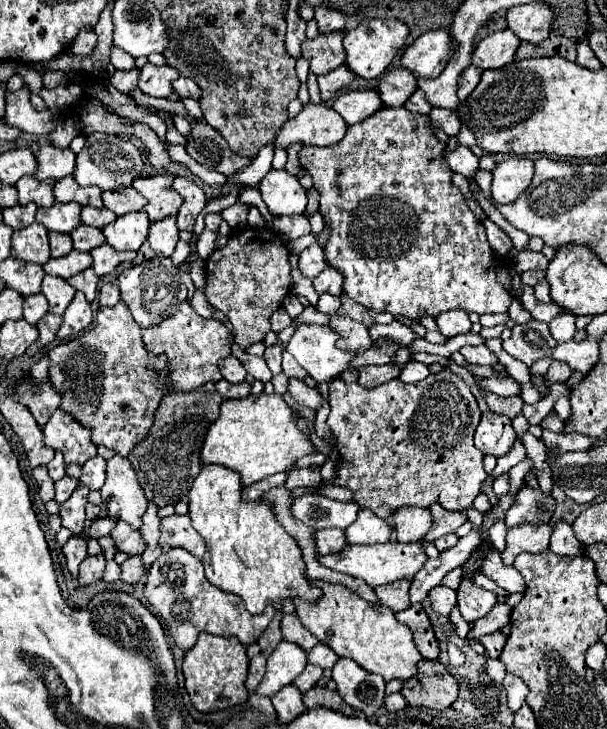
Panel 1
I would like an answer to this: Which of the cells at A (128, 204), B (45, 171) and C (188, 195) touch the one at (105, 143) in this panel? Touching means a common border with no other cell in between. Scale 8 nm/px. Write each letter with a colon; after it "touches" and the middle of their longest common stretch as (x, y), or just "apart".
A: touches (117, 188)
B: touches (74, 164)
C: apart

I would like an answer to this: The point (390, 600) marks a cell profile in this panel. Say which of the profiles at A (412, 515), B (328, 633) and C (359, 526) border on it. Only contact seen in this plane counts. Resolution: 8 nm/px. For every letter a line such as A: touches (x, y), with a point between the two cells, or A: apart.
A: apart
B: touches (386, 607)
C: apart

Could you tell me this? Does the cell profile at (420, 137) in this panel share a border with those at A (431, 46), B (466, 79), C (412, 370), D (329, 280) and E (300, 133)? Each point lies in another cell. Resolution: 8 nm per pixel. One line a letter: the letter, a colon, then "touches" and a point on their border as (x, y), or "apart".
A: apart
B: apart
C: apart
D: touches (342, 275)
E: touches (328, 144)

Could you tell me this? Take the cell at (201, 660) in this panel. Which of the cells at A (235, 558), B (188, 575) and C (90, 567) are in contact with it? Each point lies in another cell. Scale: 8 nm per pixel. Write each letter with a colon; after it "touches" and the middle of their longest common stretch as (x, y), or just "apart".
A: apart
B: touches (217, 635)
C: apart

